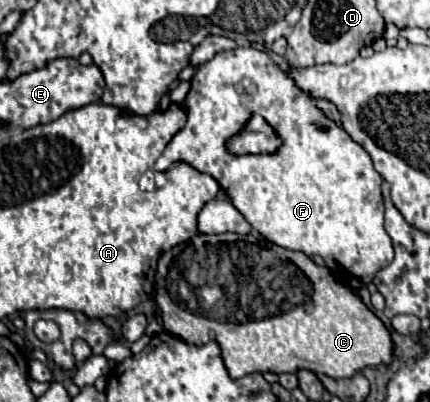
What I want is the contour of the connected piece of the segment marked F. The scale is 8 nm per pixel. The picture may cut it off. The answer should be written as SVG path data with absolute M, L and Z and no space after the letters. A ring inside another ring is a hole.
M238 47L218 53L204 63L192 77L192 89L186 95L184 109L188 113L186 125L166 145L162 157L156 161L156 171L164 171L172 161L186 161L202 173L218 179L234 207L248 219L252 229L280 247L302 251L308 257L320 255L326 267L340 275L338 279L354 291L368 287L382 267L394 259L392 241L384 231L384 203L382 203L382 177L372 167L366 151L350 139L350 135L318 111L310 95L298 91L294 81L272 63L272 59L258 49ZM252 113L260 113L282 137L282 147L274 155L230 155L226 139L236 135L250 119Z

